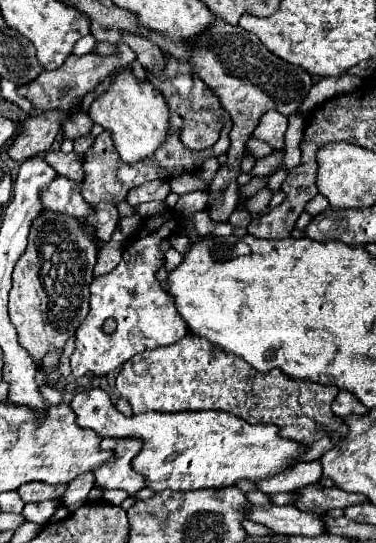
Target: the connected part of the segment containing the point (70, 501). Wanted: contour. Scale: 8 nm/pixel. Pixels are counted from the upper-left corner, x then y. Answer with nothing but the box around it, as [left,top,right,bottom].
[63,473,95,511]

